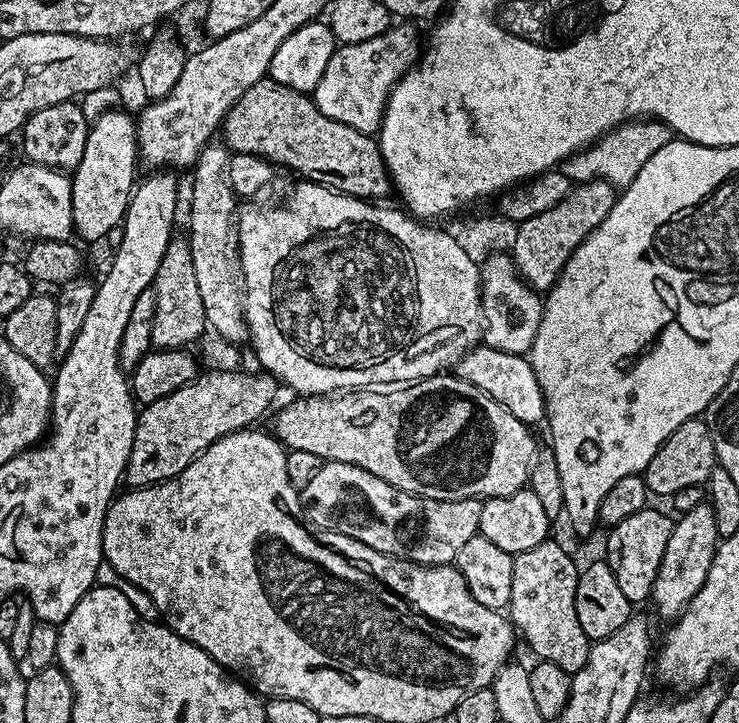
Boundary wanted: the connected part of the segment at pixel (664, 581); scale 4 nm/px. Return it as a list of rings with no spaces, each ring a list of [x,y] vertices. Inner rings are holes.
[[[705,502],[694,506],[694,510],[679,513],[678,519],[670,530],[670,542],[666,542],[666,551],[662,554],[662,566],[658,566],[658,578],[654,586],[650,604],[662,619],[672,622],[688,607],[688,604],[702,590],[706,574],[710,574],[710,562],[714,562],[716,546],[721,541],[718,526],[714,526],[714,510]]]

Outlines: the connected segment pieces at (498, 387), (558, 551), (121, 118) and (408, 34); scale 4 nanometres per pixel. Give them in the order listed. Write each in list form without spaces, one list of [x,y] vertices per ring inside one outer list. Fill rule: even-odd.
[[[477,346],[471,352],[465,352],[454,365],[455,375],[460,379],[478,386],[482,394],[494,398],[514,418],[529,426],[536,426],[536,423],[545,419],[544,395],[538,386],[538,378],[534,378],[532,361],[527,355],[506,354],[502,350],[494,350],[487,346]]]
[[[555,538],[543,540],[534,550],[513,555],[514,582],[510,585],[510,602],[506,609],[512,627],[528,643],[536,658],[554,662],[570,674],[586,666],[592,649],[586,630],[578,622],[574,611],[574,594],[578,590],[581,569],[576,568],[572,556]]]
[[[106,111],[90,124],[82,162],[78,162],[76,171],[70,176],[72,226],[75,235],[80,235],[84,240],[103,241],[114,226],[123,224],[128,203],[132,201],[132,193],[138,183],[136,120],[116,111]]]
[[[408,22],[391,29],[383,36],[366,38],[357,44],[340,44],[326,65],[322,79],[311,97],[318,110],[334,122],[354,126],[354,130],[365,134],[376,134],[380,121],[384,119],[384,108],[388,105],[388,95],[397,80],[407,74],[422,55],[422,43]],[[396,28],[396,29],[395,29]]]

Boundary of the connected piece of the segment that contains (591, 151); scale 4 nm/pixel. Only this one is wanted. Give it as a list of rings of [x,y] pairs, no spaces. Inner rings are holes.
[[[651,118],[630,120],[605,132],[589,148],[574,153],[570,159],[564,161],[562,171],[573,182],[605,180],[613,188],[623,190],[630,186],[630,182],[634,182],[634,178],[638,178],[638,170],[642,170],[642,166],[646,166],[646,162],[650,162],[650,158],[654,158],[654,154],[658,154],[658,150],[662,150],[662,146],[666,146],[673,136],[672,129],[659,120]]]

